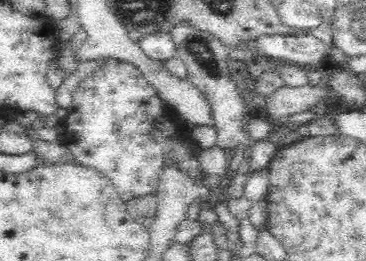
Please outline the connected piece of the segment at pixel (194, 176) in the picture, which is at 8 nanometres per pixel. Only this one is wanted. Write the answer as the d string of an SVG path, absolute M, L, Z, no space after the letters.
M99 58L94 61L91 70L83 72L76 84L72 97L72 106L65 118L65 132L60 136L60 144L67 147L75 156L78 165L101 173L111 181L111 185L123 202L156 194L161 173L167 168L181 173L197 185L206 188L203 181L210 174L199 159L200 148L192 138L192 126L183 122L175 107L163 106L163 98L145 80L142 72L126 62L115 58Z

